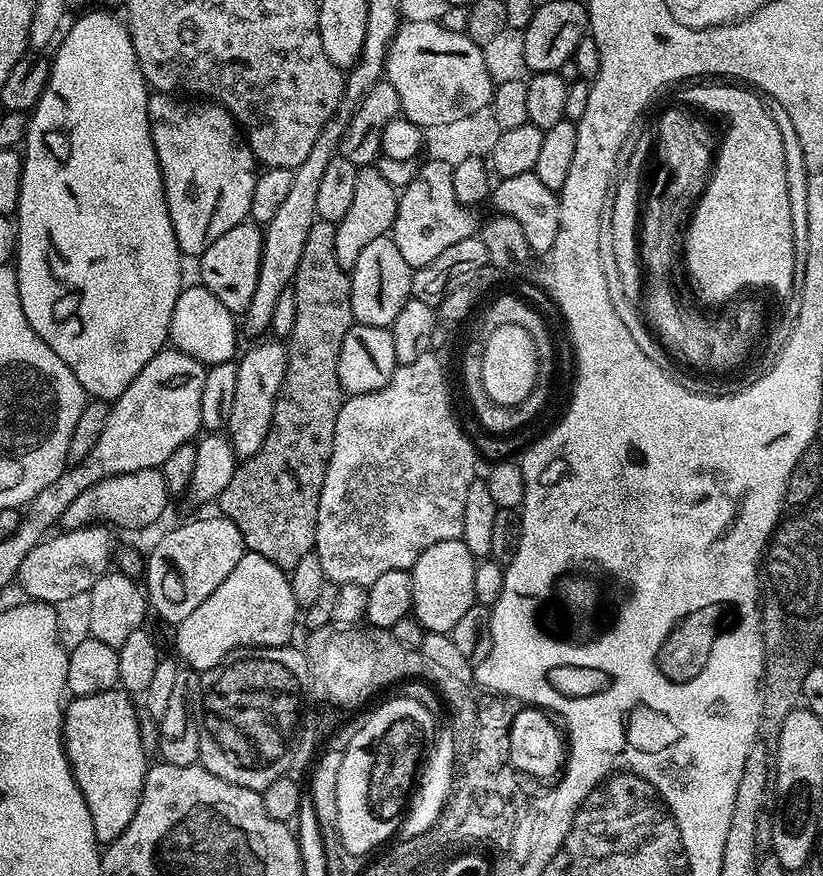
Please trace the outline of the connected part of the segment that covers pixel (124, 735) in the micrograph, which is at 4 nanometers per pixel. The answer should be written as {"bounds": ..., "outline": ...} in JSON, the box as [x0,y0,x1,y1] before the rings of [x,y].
{"bounds":[64,687,150,846],"outline":[[[115,687],[105,692],[99,692],[98,694],[78,696],[69,699],[64,709],[64,749],[68,755],[68,760],[72,763],[72,776],[76,779],[78,786],[82,790],[82,798],[86,798],[86,806],[90,810],[90,818],[94,822],[94,834],[96,835],[97,841],[101,845],[107,846],[111,844],[114,838],[118,838],[118,834],[122,834],[122,830],[126,830],[126,826],[130,826],[130,818],[134,818],[134,810],[138,810],[138,802],[142,798],[144,775],[150,767],[149,761],[146,759],[142,750],[142,739],[139,737],[139,724],[138,718],[135,716],[133,697],[119,687]]]}

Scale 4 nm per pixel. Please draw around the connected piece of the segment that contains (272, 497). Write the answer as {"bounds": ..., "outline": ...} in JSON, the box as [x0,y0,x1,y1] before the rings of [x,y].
{"bounds":[218,218,354,570],"outline":[[[317,218],[314,226],[310,226],[310,235],[306,237],[306,246],[302,250],[302,262],[298,262],[296,278],[291,286],[291,291],[296,293],[298,315],[294,318],[292,335],[286,340],[288,365],[276,398],[270,434],[266,434],[266,442],[262,442],[258,454],[237,463],[234,478],[230,478],[226,490],[222,490],[218,497],[219,503],[224,503],[223,516],[238,526],[245,549],[262,554],[262,558],[285,570],[298,566],[298,561],[315,549],[318,502],[322,482],[326,482],[330,454],[334,450],[334,422],[338,422],[338,410],[346,399],[338,378],[338,354],[342,350],[342,338],[346,338],[354,323],[352,281],[346,269],[338,266],[338,258],[334,258],[335,233],[336,225],[329,220]]]}

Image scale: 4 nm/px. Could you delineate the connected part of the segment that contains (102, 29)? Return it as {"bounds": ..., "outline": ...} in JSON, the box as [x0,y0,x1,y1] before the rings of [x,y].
{"bounds":[14,10,182,402],"outline":[[[88,10],[77,15],[80,17],[72,25],[71,23],[67,25],[62,39],[55,45],[56,57],[54,55],[51,57],[46,86],[38,98],[36,107],[28,116],[28,129],[22,145],[20,193],[14,213],[16,229],[14,267],[18,278],[18,294],[22,298],[22,314],[26,314],[26,322],[30,322],[38,338],[42,338],[42,342],[46,342],[46,346],[50,346],[50,350],[54,350],[54,354],[58,354],[58,358],[62,358],[62,362],[70,366],[74,378],[78,378],[78,382],[89,397],[111,402],[122,394],[122,390],[126,390],[126,386],[130,386],[130,382],[134,382],[134,378],[138,378],[138,370],[142,370],[142,366],[146,366],[146,362],[150,362],[154,354],[163,352],[169,343],[170,318],[174,314],[174,302],[178,302],[182,291],[182,283],[180,284],[182,253],[178,246],[178,238],[174,234],[174,226],[170,222],[162,170],[158,154],[154,150],[154,138],[150,134],[148,117],[150,89],[138,66],[128,25],[121,17],[119,20],[108,12],[92,11]]]}

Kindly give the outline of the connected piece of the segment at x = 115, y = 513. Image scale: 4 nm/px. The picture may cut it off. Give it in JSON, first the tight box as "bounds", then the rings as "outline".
{"bounds":[59,469,170,530],"outline":[[[161,469],[134,470],[100,480],[94,486],[82,490],[78,498],[66,506],[59,523],[68,530],[96,526],[101,522],[108,526],[117,524],[120,528],[148,528],[167,510],[168,499],[170,493]]]}

